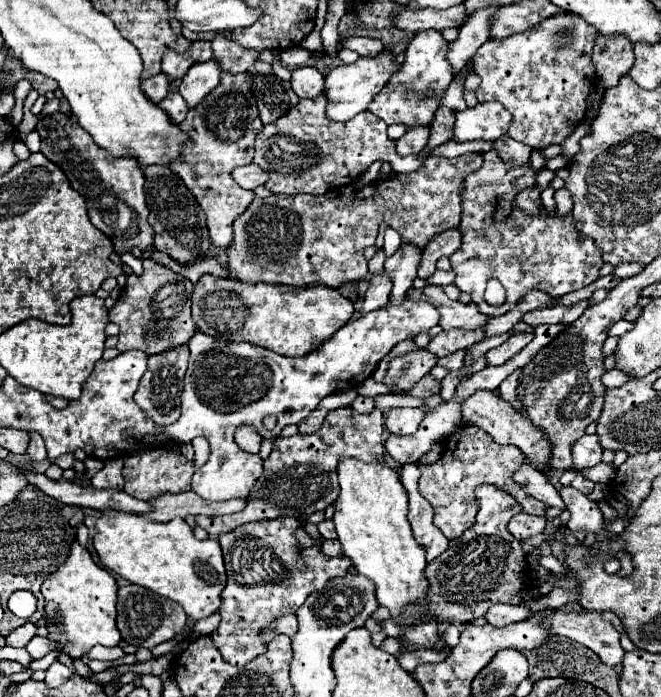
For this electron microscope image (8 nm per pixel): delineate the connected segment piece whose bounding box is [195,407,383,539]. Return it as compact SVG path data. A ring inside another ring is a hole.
M341 407L329 411L323 421L323 427L311 435L293 435L277 437L273 441L271 457L263 463L265 471L259 477L257 485L251 489L251 503L235 513L221 517L195 517L195 523L205 529L213 539L221 533L229 533L245 523L275 519L279 515L295 515L303 521L315 511L325 511L339 495L337 487L337 463L343 457L357 457L363 461L375 461L377 455L383 457L383 411L373 409L369 415L361 415L351 407Z

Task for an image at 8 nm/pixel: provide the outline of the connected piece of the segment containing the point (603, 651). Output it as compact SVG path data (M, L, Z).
M549 611L545 617L551 635L563 635L589 647L605 665L617 665L623 661L623 647L619 645L619 631L601 617L601 613L587 611Z

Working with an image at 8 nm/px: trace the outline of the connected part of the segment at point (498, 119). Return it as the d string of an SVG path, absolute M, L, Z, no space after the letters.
M497 101L479 103L473 109L465 109L455 121L455 141L497 141L507 133L513 115Z

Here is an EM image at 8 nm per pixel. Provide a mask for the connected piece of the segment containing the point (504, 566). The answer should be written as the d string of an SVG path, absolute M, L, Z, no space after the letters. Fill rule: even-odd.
M479 485L475 489L479 499L477 521L461 537L451 539L443 555L425 567L427 587L427 609L425 615L437 619L437 647L443 649L445 629L449 625L471 623L477 617L483 617L495 603L519 605L523 599L519 591L529 587L529 569L521 543L507 531L507 521L522 511L521 506L511 495L499 491L491 485Z

